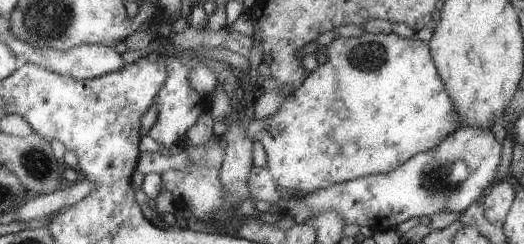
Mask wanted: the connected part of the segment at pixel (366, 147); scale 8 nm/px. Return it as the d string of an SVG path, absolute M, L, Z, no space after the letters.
M365 32L358 38L339 36L326 48L329 58L326 61L320 59L318 68L312 71L312 74L306 78L306 82L294 94L288 95L288 98L282 102L280 110L266 120L254 119L252 126L250 126L250 136L263 145L267 155L266 167L273 174L273 178L276 178L280 188L302 190L302 192L314 194L314 192L319 192L334 184L353 181L365 176L394 172L417 154L428 152L440 146L448 136L462 127L462 118L460 118L456 105L452 102L450 92L448 92L446 84L440 76L439 68L436 68L435 57L432 56L432 49L427 41L406 40L396 33L374 34Z

